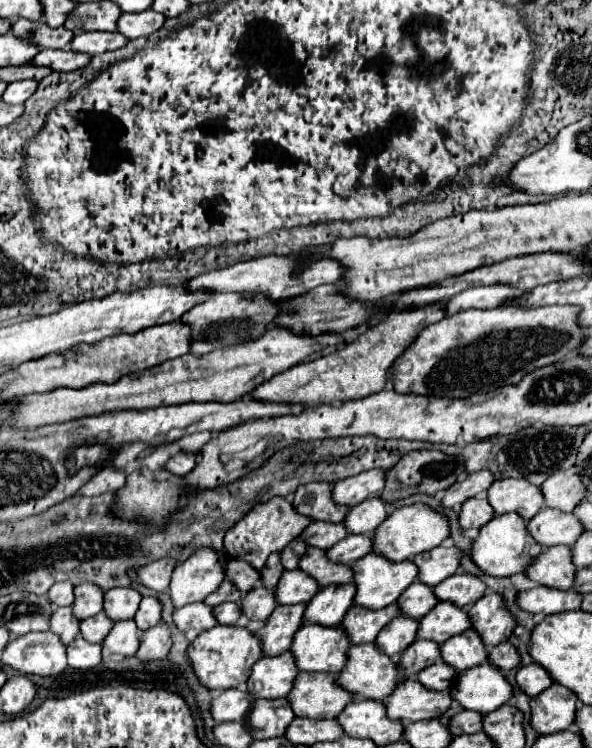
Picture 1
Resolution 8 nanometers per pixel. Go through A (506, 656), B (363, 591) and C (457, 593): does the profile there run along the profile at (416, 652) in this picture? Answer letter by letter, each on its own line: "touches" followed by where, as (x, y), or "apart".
A: apart
B: apart
C: apart

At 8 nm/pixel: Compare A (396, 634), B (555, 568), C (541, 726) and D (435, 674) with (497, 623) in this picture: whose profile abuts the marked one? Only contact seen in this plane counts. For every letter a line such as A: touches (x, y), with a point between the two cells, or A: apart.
A: apart
B: apart
C: apart
D: apart

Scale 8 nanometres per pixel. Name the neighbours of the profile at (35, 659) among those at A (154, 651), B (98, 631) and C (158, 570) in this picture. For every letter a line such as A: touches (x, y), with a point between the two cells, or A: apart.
A: apart
B: apart
C: apart

